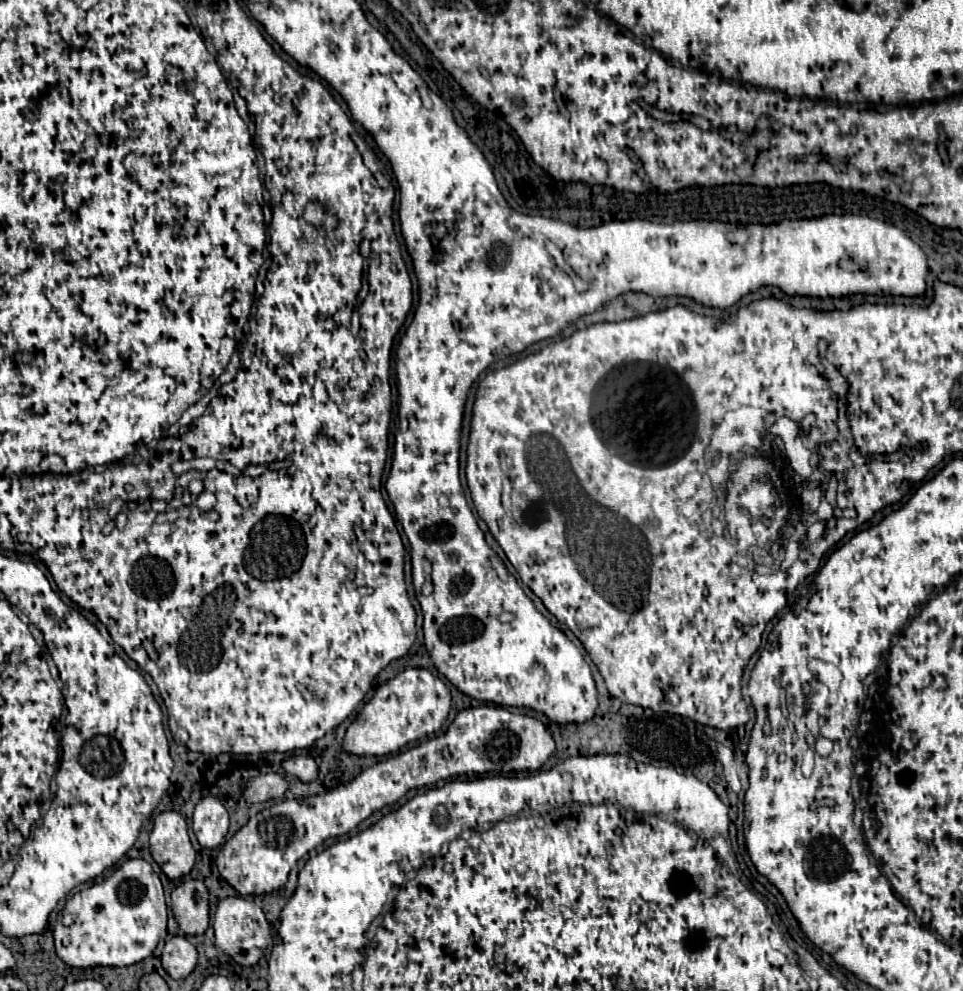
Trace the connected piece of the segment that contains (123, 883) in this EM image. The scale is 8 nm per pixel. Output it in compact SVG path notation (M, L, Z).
M126 859L110 877L92 887L84 887L74 893L72 899L64 905L60 921L54 925L54 943L58 957L72 967L124 967L138 963L152 955L156 949L162 931L166 927L166 901L159 875L152 871L152 865L144 859Z

